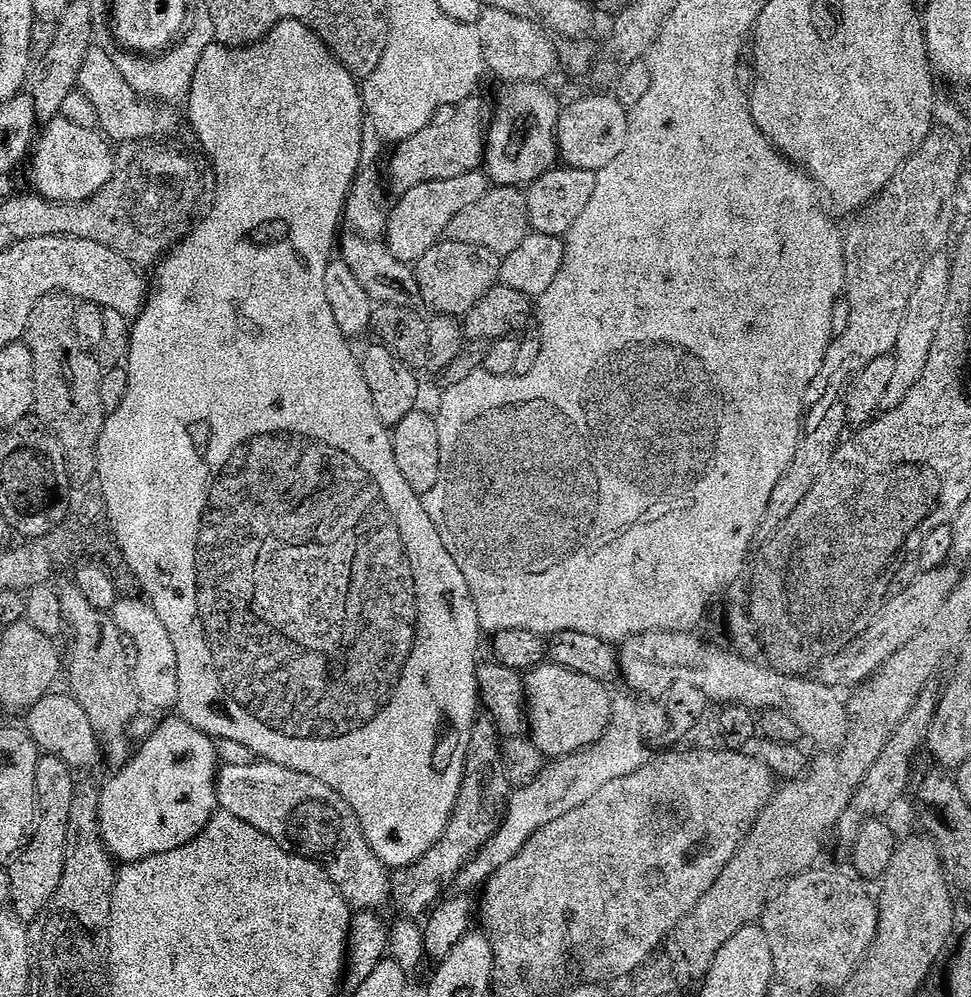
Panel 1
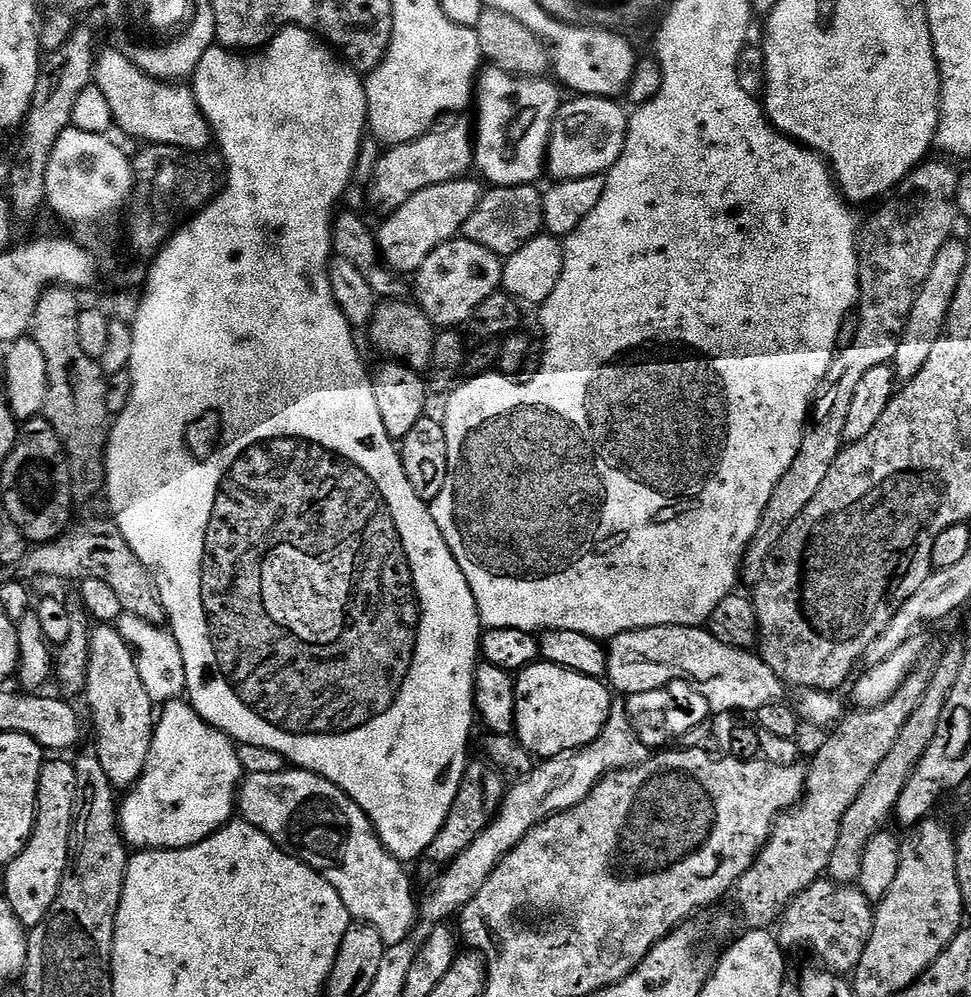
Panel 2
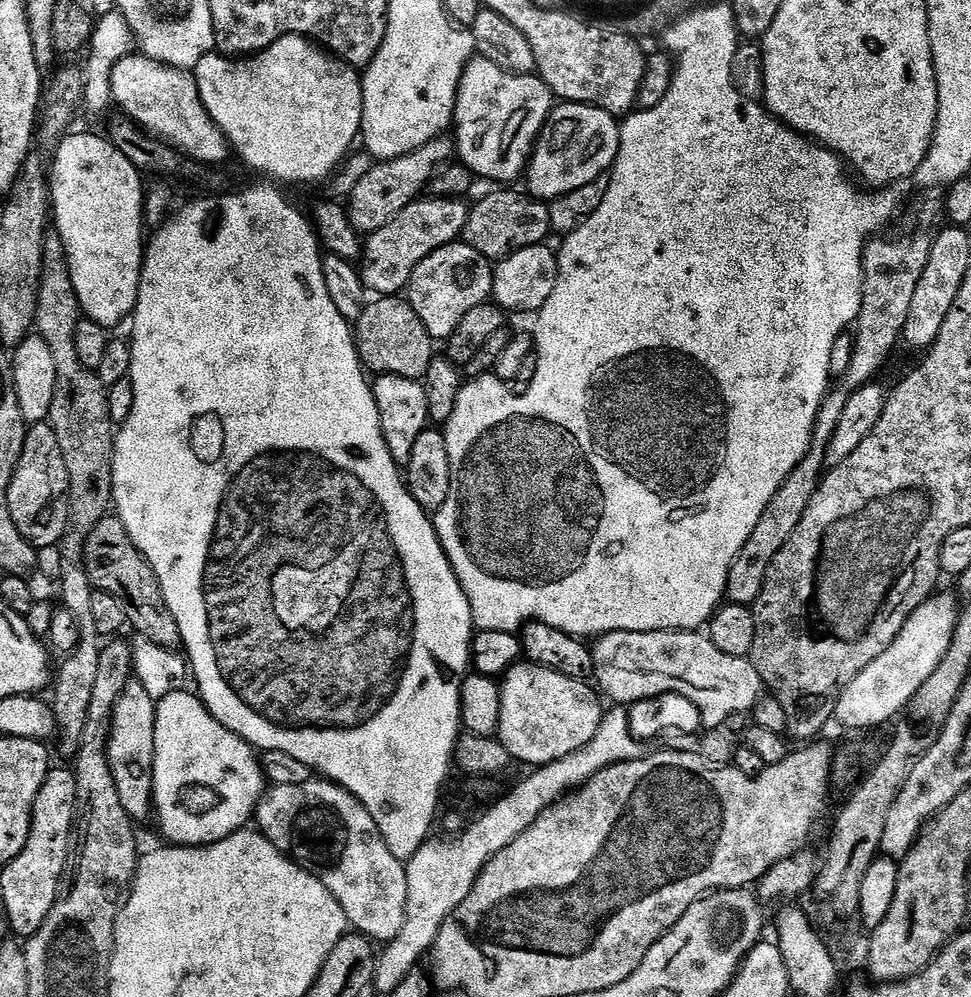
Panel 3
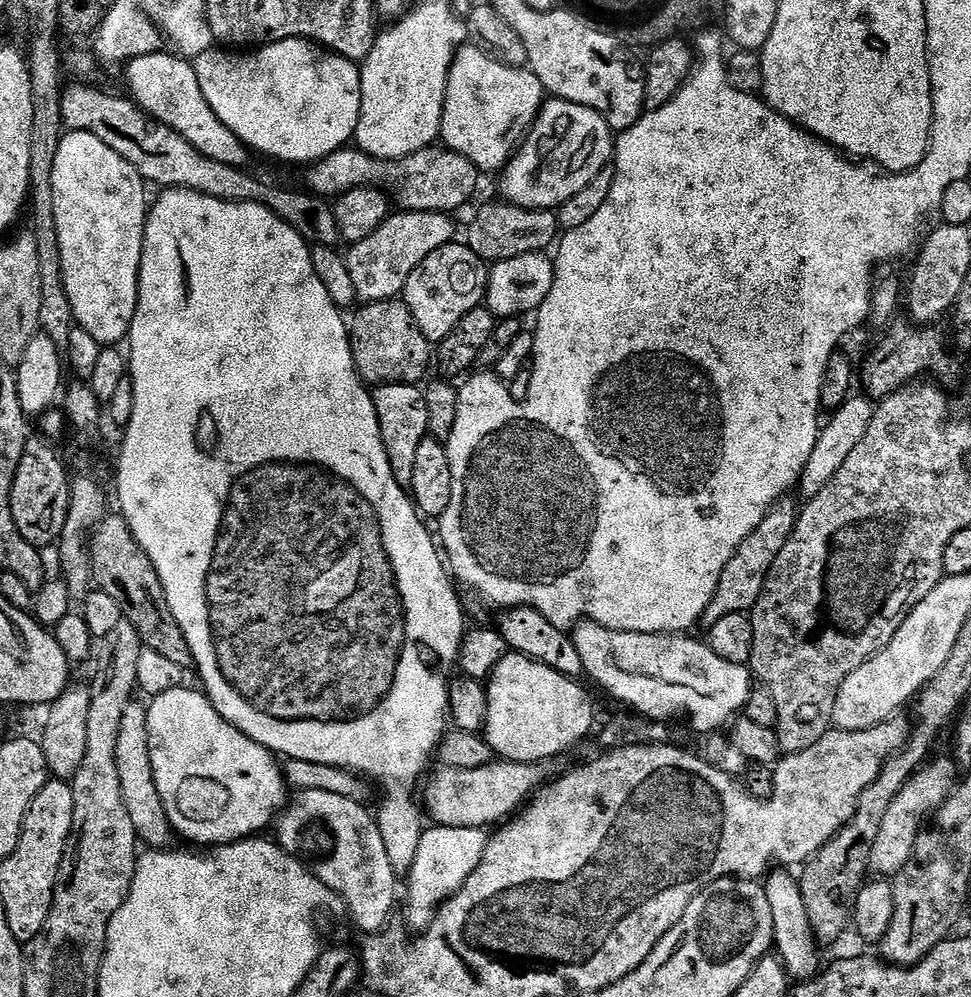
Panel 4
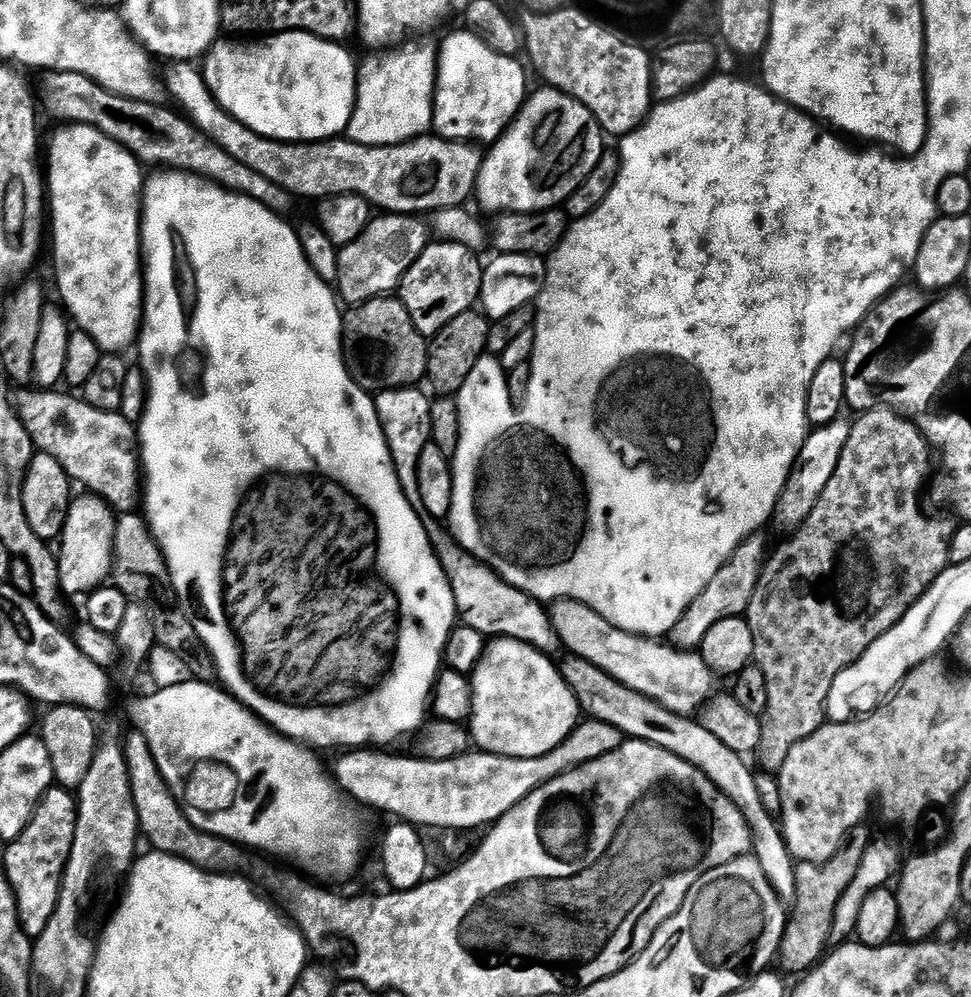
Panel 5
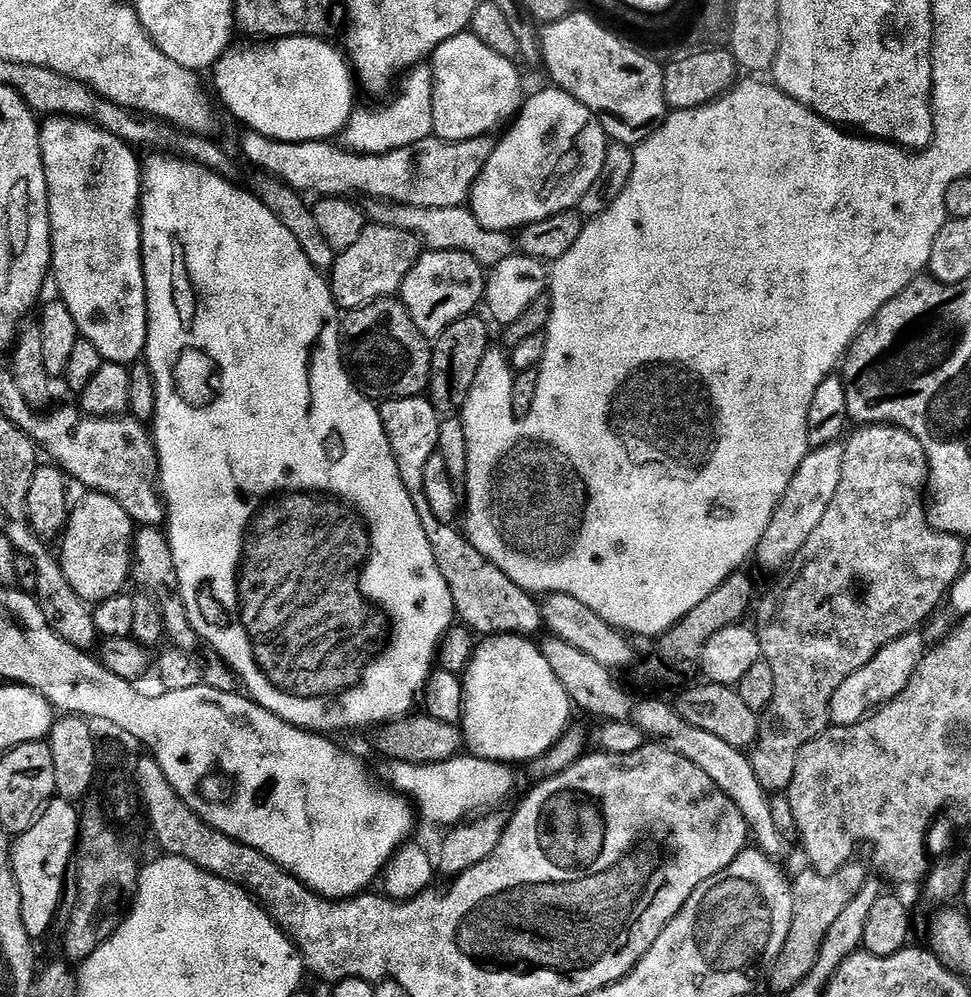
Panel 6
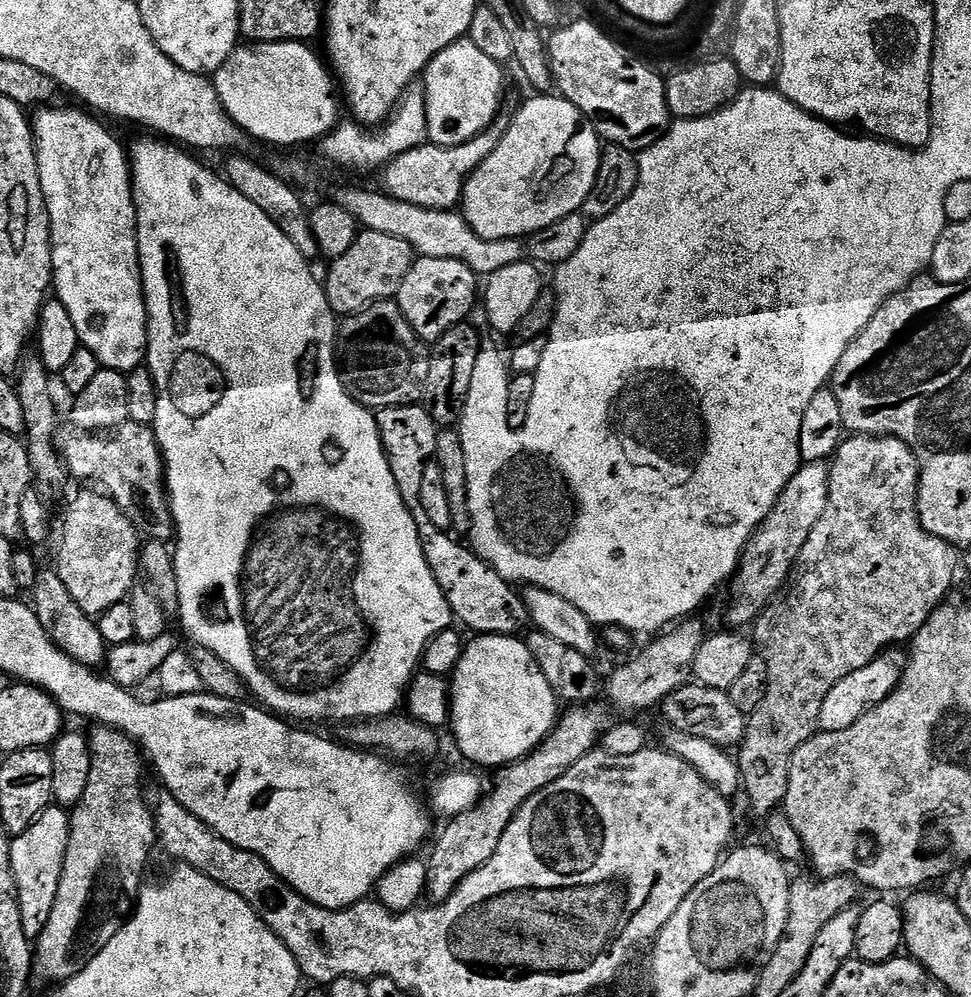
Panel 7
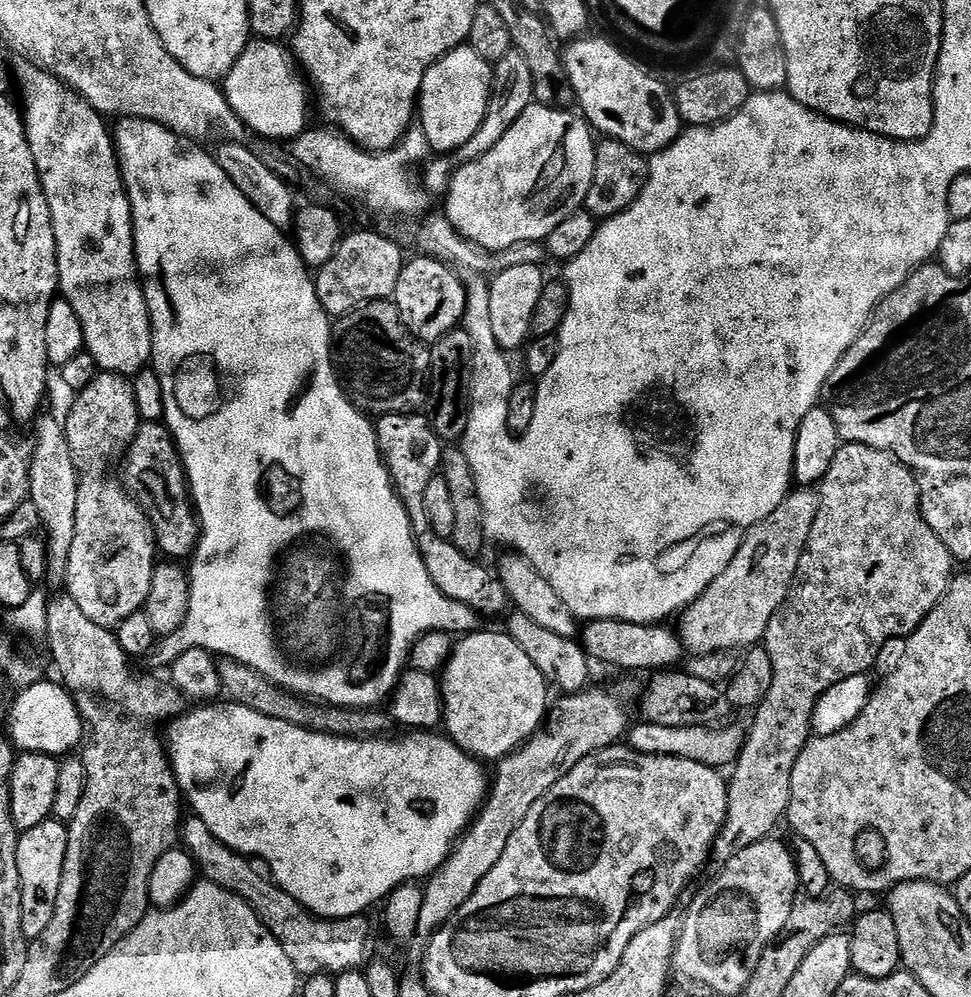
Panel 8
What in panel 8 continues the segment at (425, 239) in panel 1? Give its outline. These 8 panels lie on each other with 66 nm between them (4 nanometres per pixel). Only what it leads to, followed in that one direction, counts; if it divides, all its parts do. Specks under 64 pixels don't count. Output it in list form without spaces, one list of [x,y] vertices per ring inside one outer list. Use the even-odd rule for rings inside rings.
[[[349,231],[340,241],[334,258],[330,258],[330,262],[315,273],[318,302],[322,302],[329,317],[339,318],[363,304],[395,297],[398,278],[405,263],[406,255],[390,237],[380,232]]]

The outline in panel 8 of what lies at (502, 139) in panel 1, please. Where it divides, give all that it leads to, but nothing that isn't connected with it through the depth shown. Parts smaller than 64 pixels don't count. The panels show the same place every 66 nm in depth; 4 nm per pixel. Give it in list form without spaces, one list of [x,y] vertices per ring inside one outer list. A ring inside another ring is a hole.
[[[471,46],[447,52],[424,75],[418,101],[418,127],[426,134],[429,149],[436,154],[455,154],[486,118],[492,93],[493,65],[487,64]]]

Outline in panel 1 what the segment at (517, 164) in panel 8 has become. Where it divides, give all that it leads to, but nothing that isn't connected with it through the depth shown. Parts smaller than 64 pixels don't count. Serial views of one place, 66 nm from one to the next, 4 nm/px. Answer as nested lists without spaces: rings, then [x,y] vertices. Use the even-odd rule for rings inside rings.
[[[615,95],[588,96],[585,100],[576,100],[565,107],[558,118],[556,127],[556,146],[558,156],[569,168],[590,170],[597,173],[610,166],[618,154],[622,154],[622,146],[626,146],[628,133],[629,109],[622,107]]]

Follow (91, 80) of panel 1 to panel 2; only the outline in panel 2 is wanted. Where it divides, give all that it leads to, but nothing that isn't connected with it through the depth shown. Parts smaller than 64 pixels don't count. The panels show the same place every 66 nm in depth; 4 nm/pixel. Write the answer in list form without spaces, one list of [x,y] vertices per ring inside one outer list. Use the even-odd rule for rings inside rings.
[[[108,46],[96,58],[94,84],[106,96],[110,104],[112,123],[128,136],[144,140],[145,145],[165,144],[183,148],[193,154],[203,153],[203,148],[213,143],[208,120],[196,102],[196,93],[180,82],[156,80],[146,75],[134,63],[128,61],[114,46]]]

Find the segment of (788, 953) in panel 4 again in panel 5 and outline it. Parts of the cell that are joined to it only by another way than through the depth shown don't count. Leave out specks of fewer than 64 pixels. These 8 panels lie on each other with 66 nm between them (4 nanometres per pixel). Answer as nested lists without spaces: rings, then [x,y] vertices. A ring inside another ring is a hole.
[[[569,655],[567,659],[565,664],[559,665],[559,670],[564,675],[564,681],[570,686],[574,698],[580,703],[581,713],[585,717],[614,726],[625,737],[645,740],[662,750],[670,750],[670,754],[678,754],[678,758],[702,770],[702,774],[706,774],[714,781],[724,796],[730,798],[734,806],[745,816],[752,831],[754,858],[762,866],[770,886],[774,886],[782,901],[795,901],[797,861],[788,853],[781,825],[777,821],[776,824],[772,821],[772,816],[768,813],[763,798],[760,797],[756,776],[748,769],[749,761],[745,757],[734,754],[730,746],[718,742],[718,738],[710,734],[710,730],[703,722],[694,722],[692,718],[661,707],[655,701],[629,690],[624,684],[617,683],[605,672],[598,670],[596,666],[582,658]]]

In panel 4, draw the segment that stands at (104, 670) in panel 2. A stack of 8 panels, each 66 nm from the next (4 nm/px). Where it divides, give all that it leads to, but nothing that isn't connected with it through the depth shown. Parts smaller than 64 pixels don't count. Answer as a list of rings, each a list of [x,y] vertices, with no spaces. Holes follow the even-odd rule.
[[[132,702],[118,731],[117,744],[118,779],[122,782],[122,802],[126,802],[126,811],[141,845],[149,844],[152,850],[168,850],[173,847],[174,824],[168,821],[169,805],[162,802],[158,786],[154,782],[154,766],[150,762],[150,738],[148,737],[148,710],[142,703]]]

